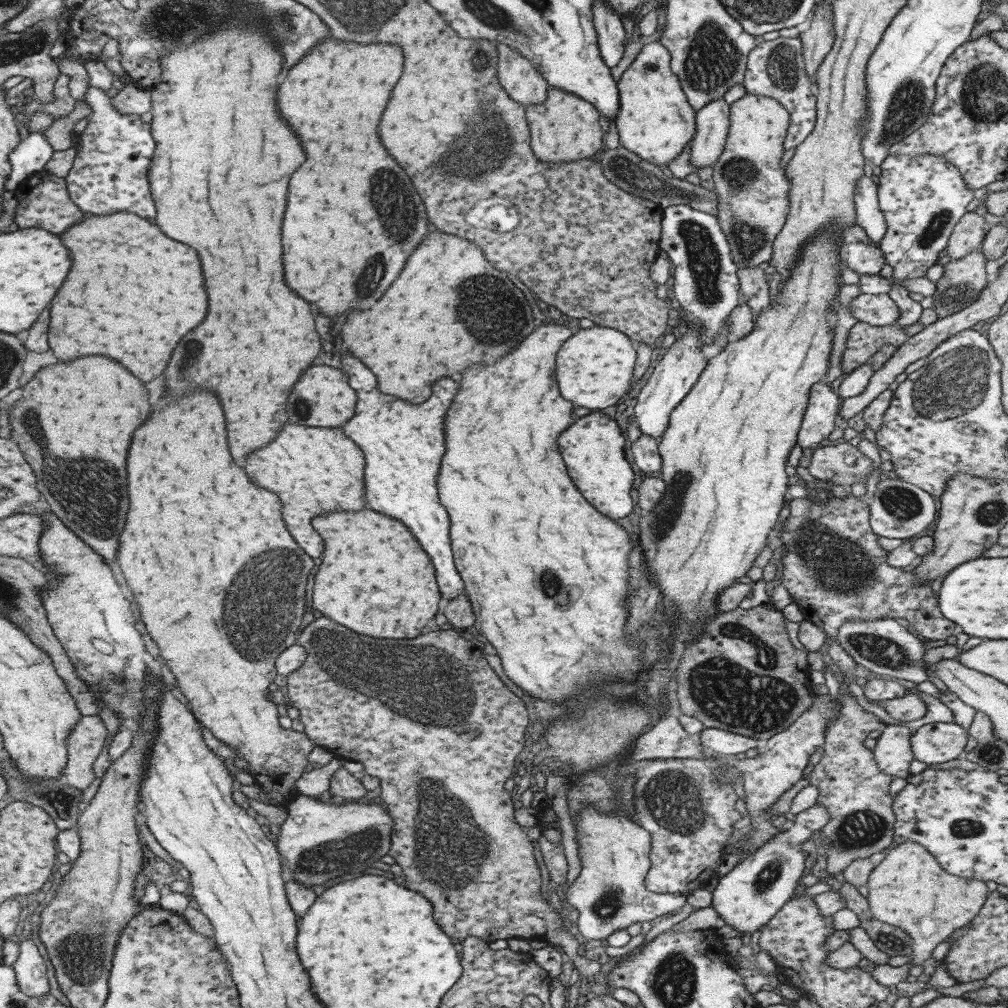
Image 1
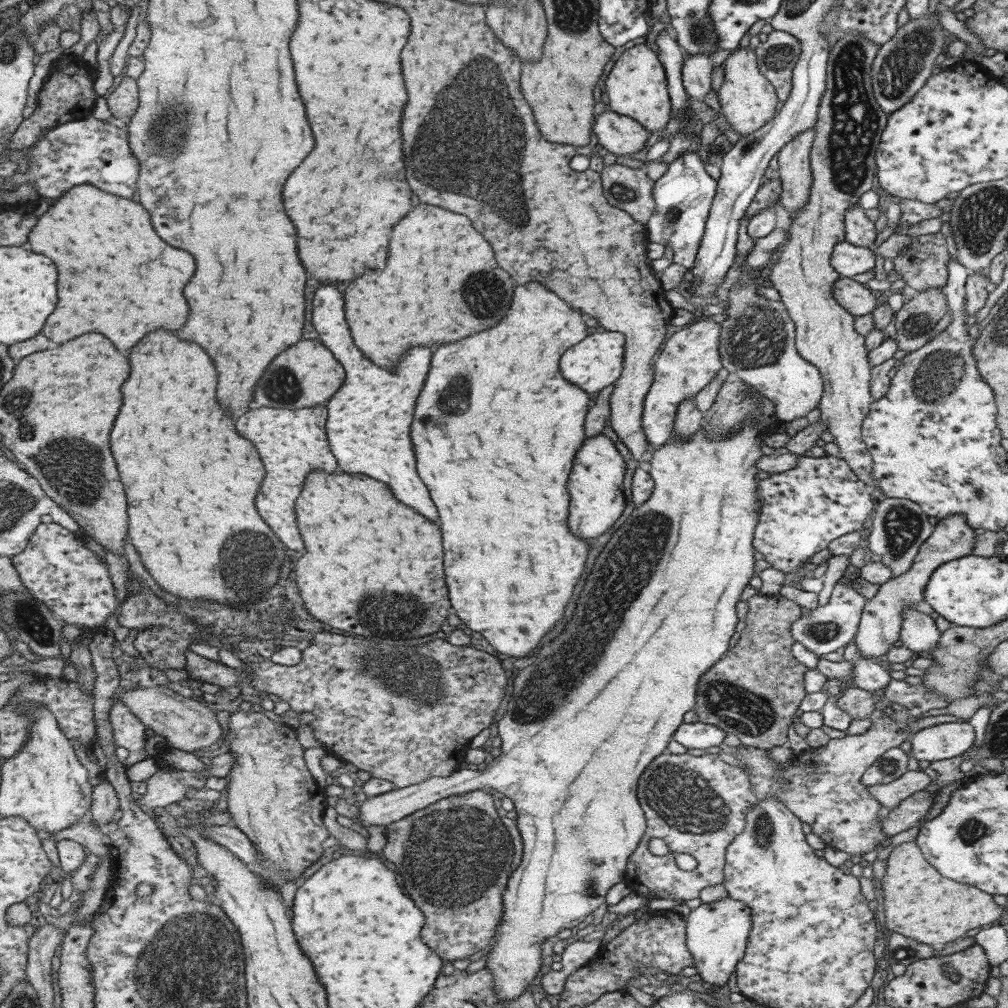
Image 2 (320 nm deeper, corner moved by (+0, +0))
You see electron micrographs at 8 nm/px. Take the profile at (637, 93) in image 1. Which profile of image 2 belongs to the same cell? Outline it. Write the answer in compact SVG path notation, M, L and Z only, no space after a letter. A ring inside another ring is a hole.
M644 43L634 45L622 52L607 74L604 86L605 94L607 94L605 103L610 106L610 110L636 120L650 134L665 128L672 108L664 68L656 53Z

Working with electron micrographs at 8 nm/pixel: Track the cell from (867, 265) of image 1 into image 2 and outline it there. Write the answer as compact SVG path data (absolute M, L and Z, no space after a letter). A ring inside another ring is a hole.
M857 203L846 208L843 215L843 232L846 242L868 249L871 248L877 234L873 221L865 216L864 208Z

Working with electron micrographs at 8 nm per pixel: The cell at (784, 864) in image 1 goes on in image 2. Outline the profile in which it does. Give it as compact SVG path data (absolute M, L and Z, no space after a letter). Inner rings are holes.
M728 896L721 900L701 903L689 911L685 918L685 944L691 953L692 961L697 972L695 979L701 983L712 984L717 989L729 981L739 959L743 956L747 935L751 928L750 910L742 900Z

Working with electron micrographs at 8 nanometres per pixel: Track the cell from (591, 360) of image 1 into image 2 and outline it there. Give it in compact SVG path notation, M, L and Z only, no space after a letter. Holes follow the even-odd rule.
M596 330L583 338L579 344L575 344L563 352L563 356L559 360L559 372L569 382L581 386L585 392L589 392L589 394L591 392L598 393L602 388L619 379L624 359L623 345L623 334Z

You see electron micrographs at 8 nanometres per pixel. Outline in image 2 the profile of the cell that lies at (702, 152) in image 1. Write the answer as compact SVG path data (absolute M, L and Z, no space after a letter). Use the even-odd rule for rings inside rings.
M684 54L680 79L682 87L688 96L702 101L705 94L710 90L711 73L711 61L707 55Z

